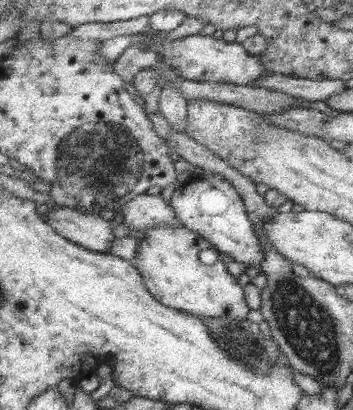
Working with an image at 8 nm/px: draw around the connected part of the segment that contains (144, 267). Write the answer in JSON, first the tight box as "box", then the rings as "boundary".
{"box":[134,224,250,320],"boundary":[[[161,224],[147,230],[145,236],[138,240],[134,262],[144,275],[145,287],[165,306],[209,320],[223,317],[246,319],[250,308],[245,290],[228,271],[223,257],[219,257],[213,265],[203,265],[199,260],[201,250],[212,247],[208,239],[188,227]]]}

